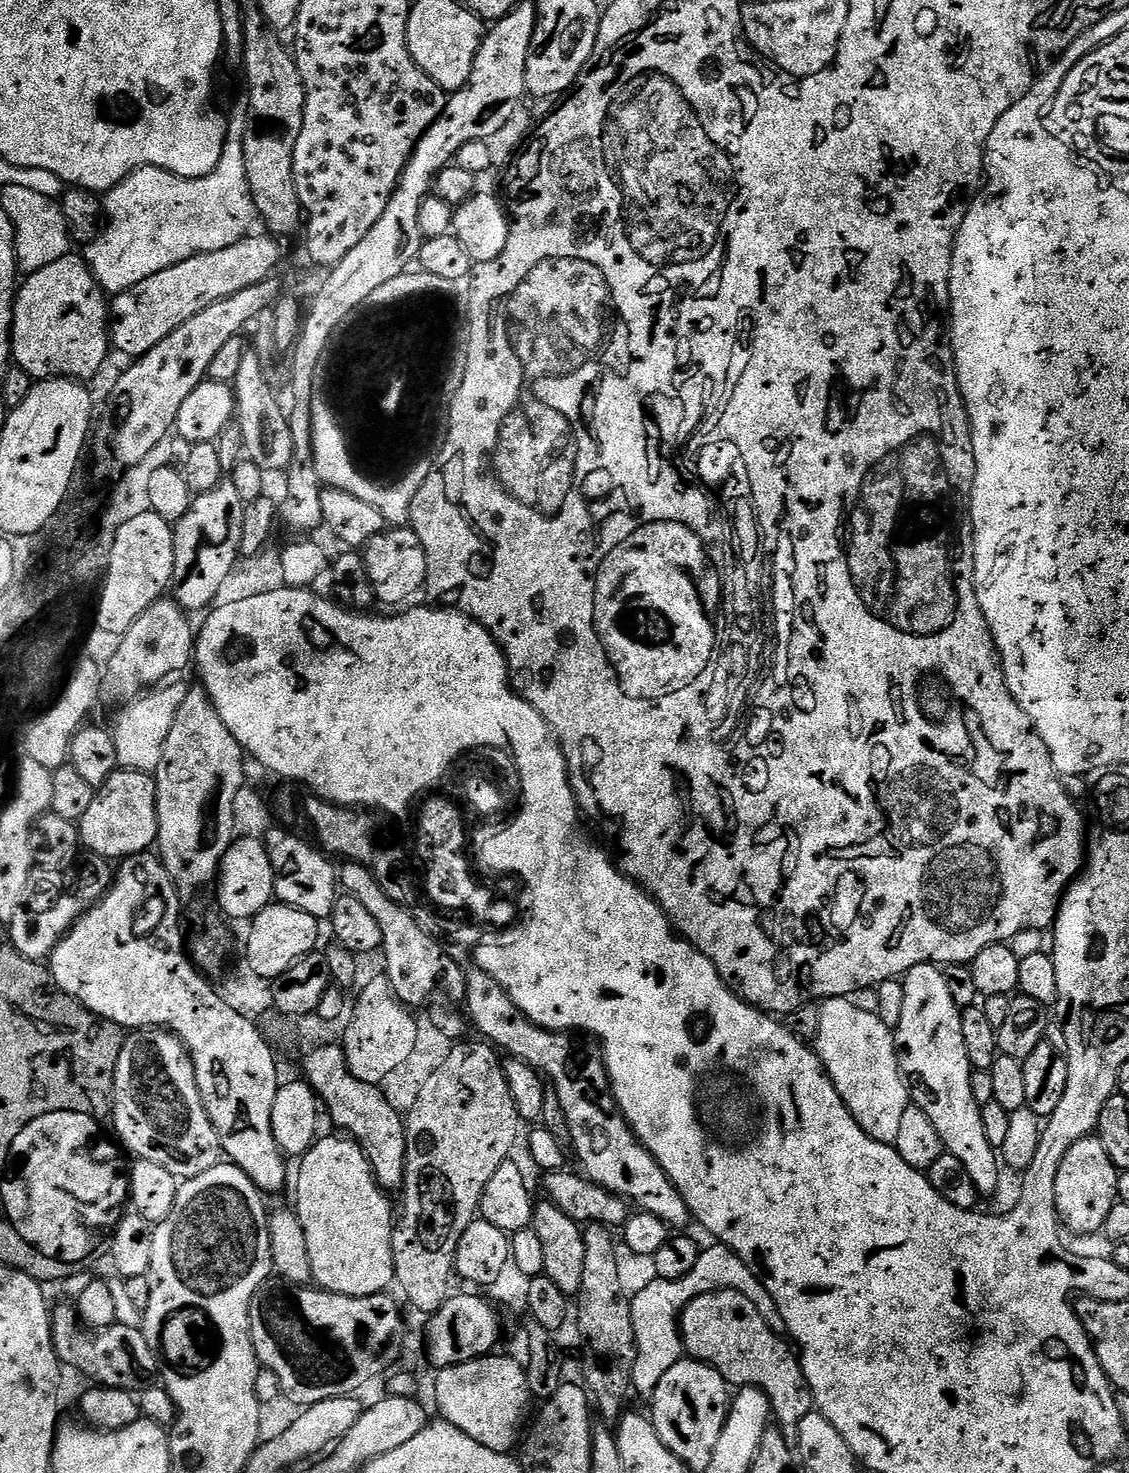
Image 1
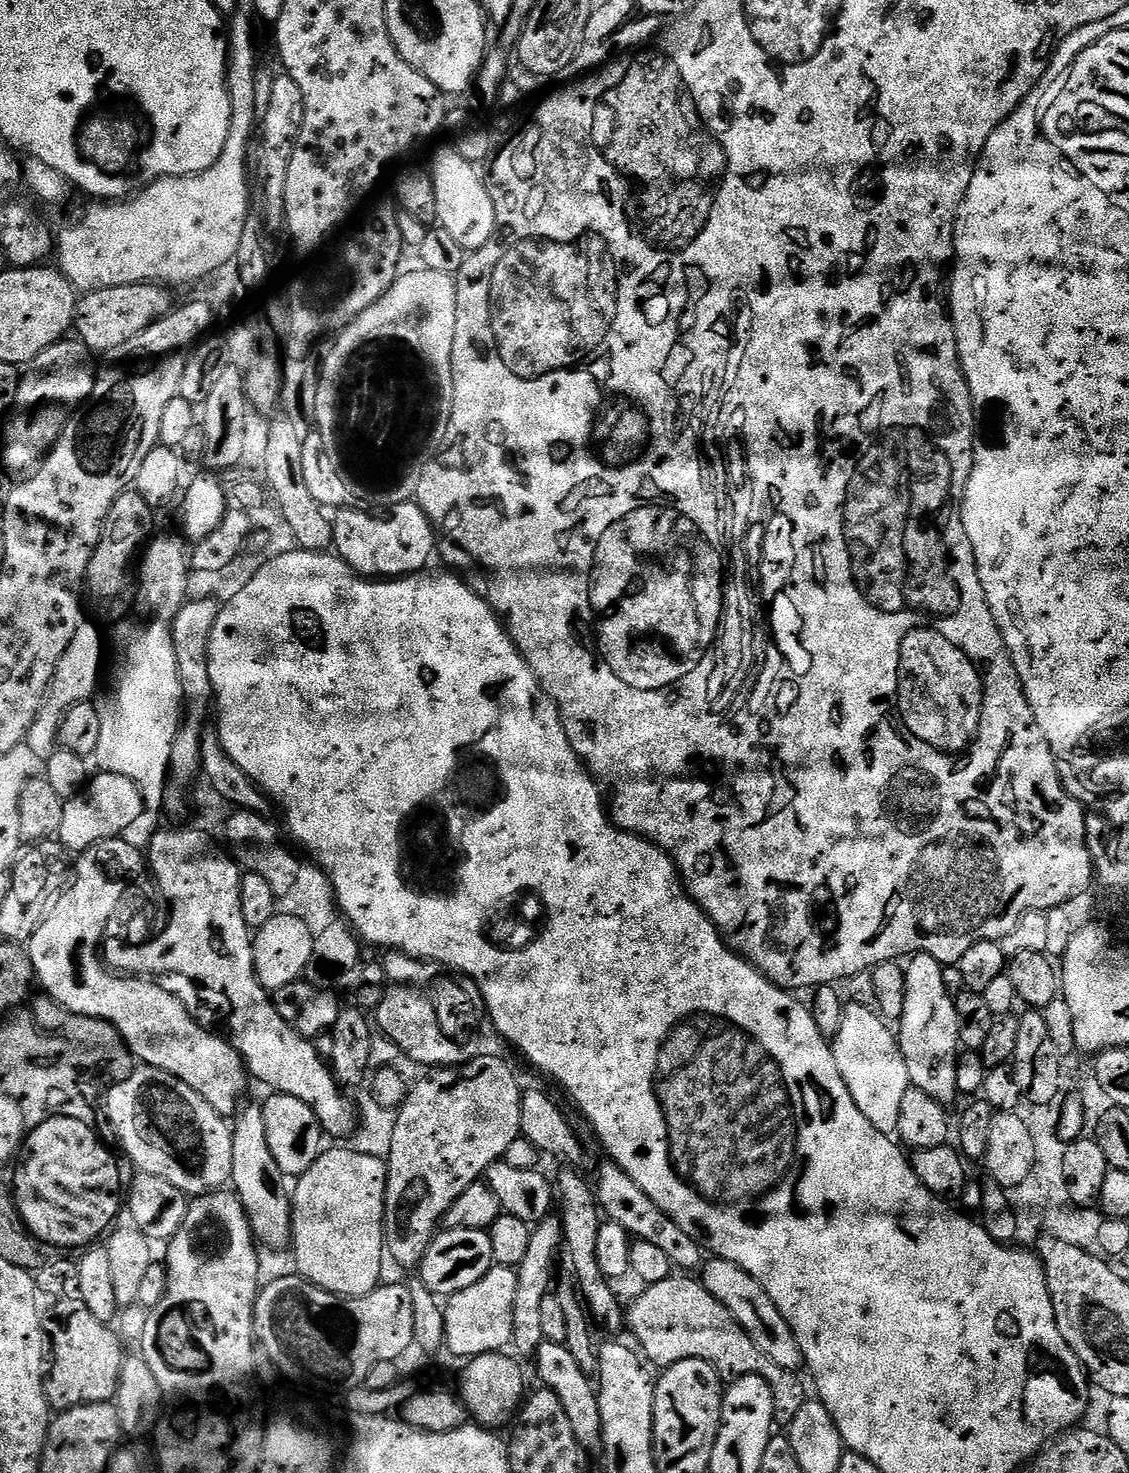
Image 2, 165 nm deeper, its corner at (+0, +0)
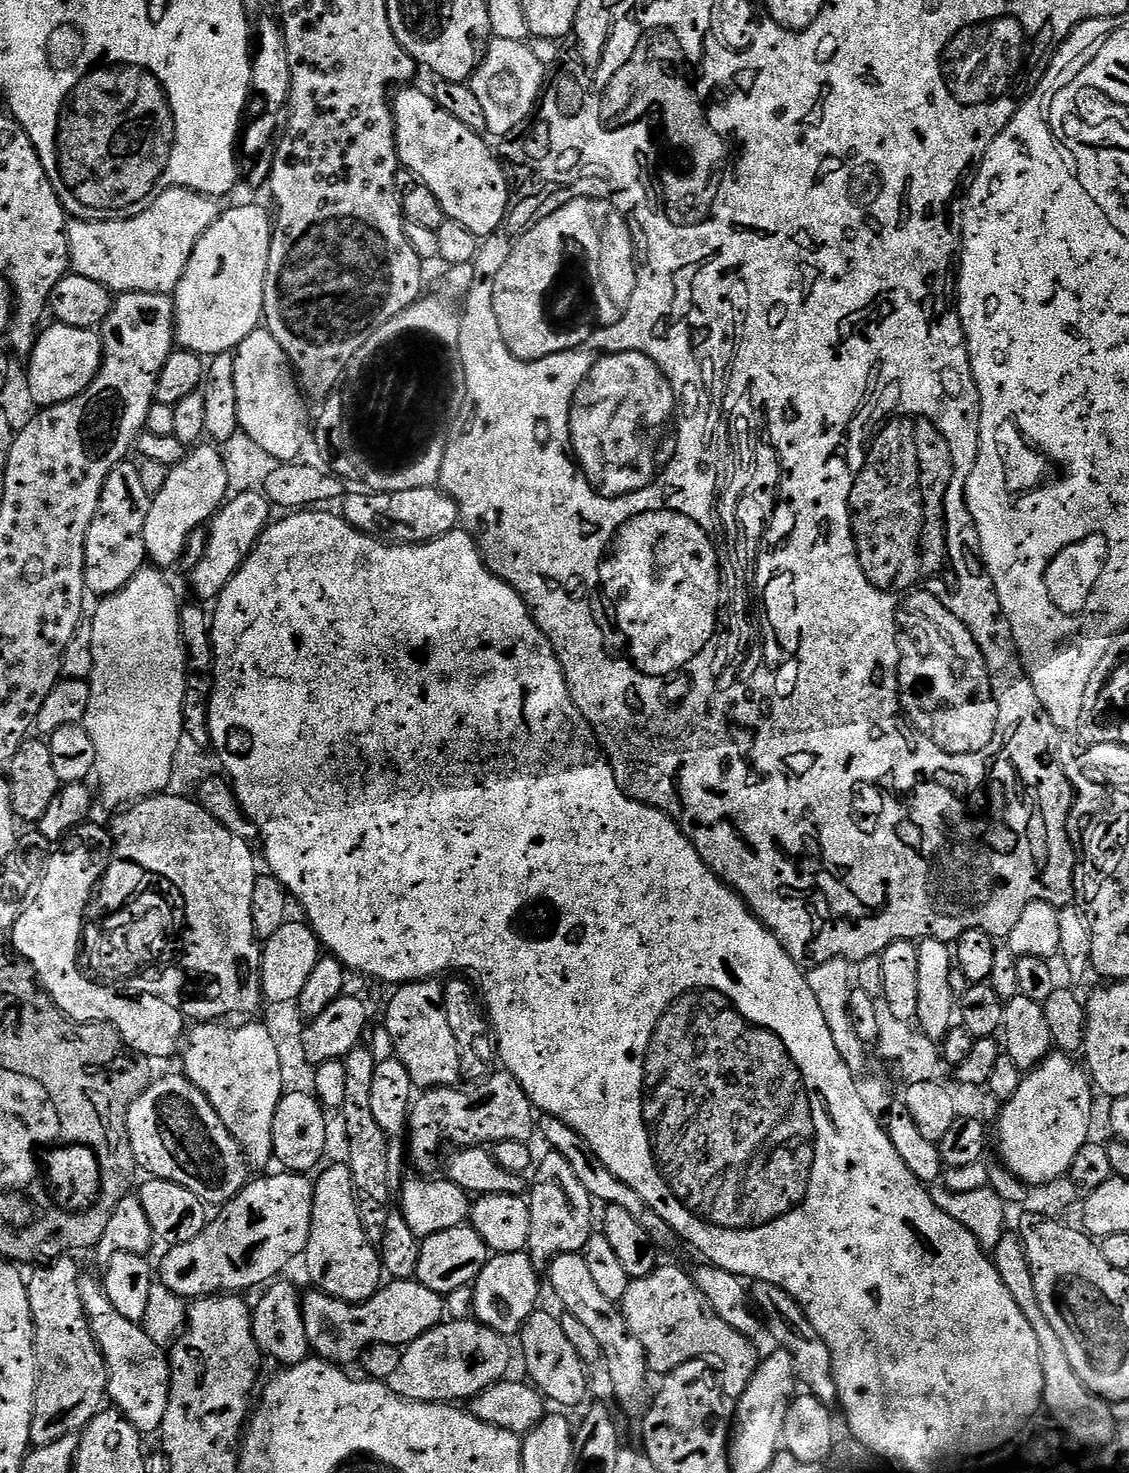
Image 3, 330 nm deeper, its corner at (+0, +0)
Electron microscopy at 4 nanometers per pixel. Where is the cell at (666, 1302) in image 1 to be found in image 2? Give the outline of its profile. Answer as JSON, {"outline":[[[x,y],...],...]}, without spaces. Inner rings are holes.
{"outline":[[[719,1258],[709,1259],[703,1265],[703,1272],[702,1283],[706,1288],[713,1290],[736,1288],[734,1315],[750,1334],[754,1346],[758,1346],[758,1350],[762,1350],[762,1354],[766,1354],[766,1358],[770,1358],[770,1362],[778,1362],[778,1366],[791,1372],[805,1367],[804,1355],[798,1346],[798,1338],[794,1338],[794,1330],[790,1330],[786,1318],[782,1318],[782,1310],[778,1310],[778,1306],[774,1306],[774,1298],[770,1298],[770,1294],[766,1294],[764,1287],[750,1273],[742,1270],[734,1262]]]}

